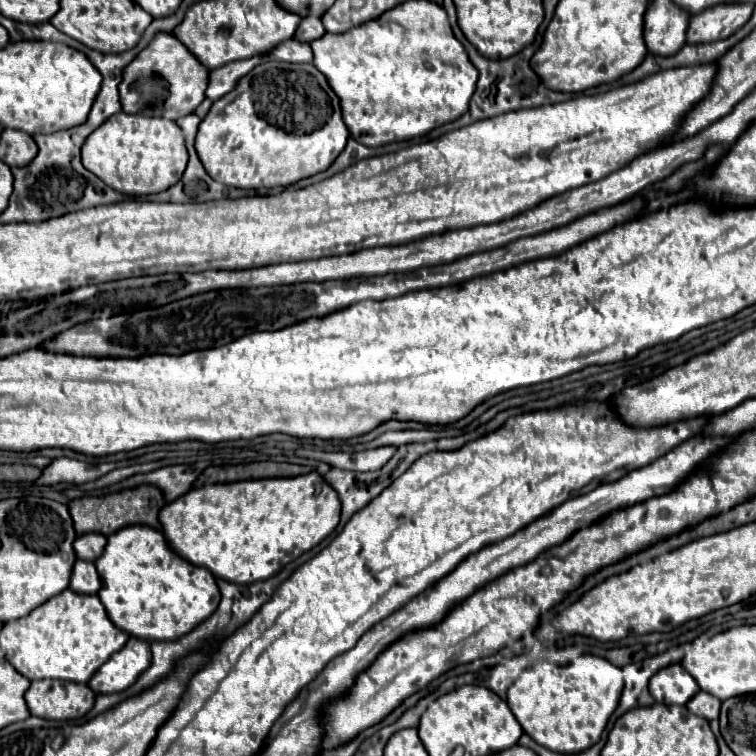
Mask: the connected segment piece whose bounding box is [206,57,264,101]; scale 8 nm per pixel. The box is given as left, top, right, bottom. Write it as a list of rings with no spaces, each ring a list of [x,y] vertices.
[[[250,57],[246,61],[234,61],[230,65],[222,65],[218,69],[210,71],[210,83],[208,83],[208,91],[206,97],[216,101],[220,97],[224,97],[226,93],[230,93],[230,89],[234,89],[234,85],[246,75],[250,73],[258,63],[262,63],[264,57]]]

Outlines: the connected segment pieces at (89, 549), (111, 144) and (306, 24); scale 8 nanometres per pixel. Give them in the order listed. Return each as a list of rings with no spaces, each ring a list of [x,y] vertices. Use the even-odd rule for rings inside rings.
[[[86,533],[74,541],[76,555],[78,555],[78,559],[84,559],[84,561],[96,561],[102,555],[104,545],[106,545],[106,537],[102,537],[102,533],[100,535]]]
[[[116,113],[108,117],[84,143],[82,163],[108,187],[126,195],[150,195],[176,185],[186,169],[184,133],[174,121],[146,115]]]
[[[304,17],[302,25],[298,25],[298,33],[294,37],[310,43],[310,41],[316,41],[318,37],[322,37],[324,33],[326,33],[326,29],[324,29],[320,17]]]

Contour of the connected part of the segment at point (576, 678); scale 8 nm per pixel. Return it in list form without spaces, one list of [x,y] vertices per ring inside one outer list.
[[[580,655],[576,663],[570,665],[552,665],[538,663],[526,669],[508,689],[508,705],[522,729],[538,741],[538,745],[546,745],[546,749],[554,749],[556,753],[580,753],[582,749],[590,749],[600,741],[600,735],[608,723],[608,717],[618,707],[618,697],[622,693],[622,669],[612,665],[610,661],[598,655]]]

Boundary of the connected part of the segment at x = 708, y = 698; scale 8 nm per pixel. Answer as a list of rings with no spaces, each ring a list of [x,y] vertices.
[[[700,691],[694,699],[688,701],[686,707],[688,707],[694,715],[712,721],[712,719],[718,719],[718,715],[720,715],[720,705],[722,705],[720,699],[712,697],[712,695],[706,693],[706,691]]]

